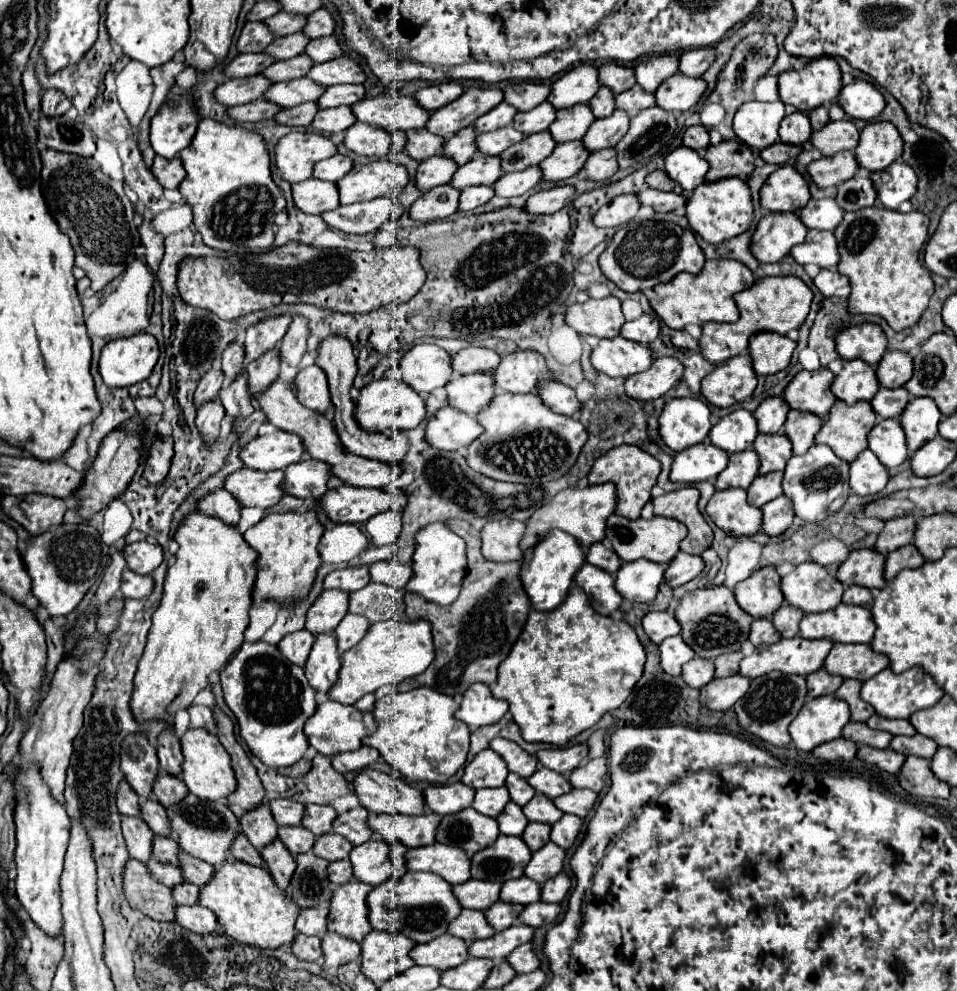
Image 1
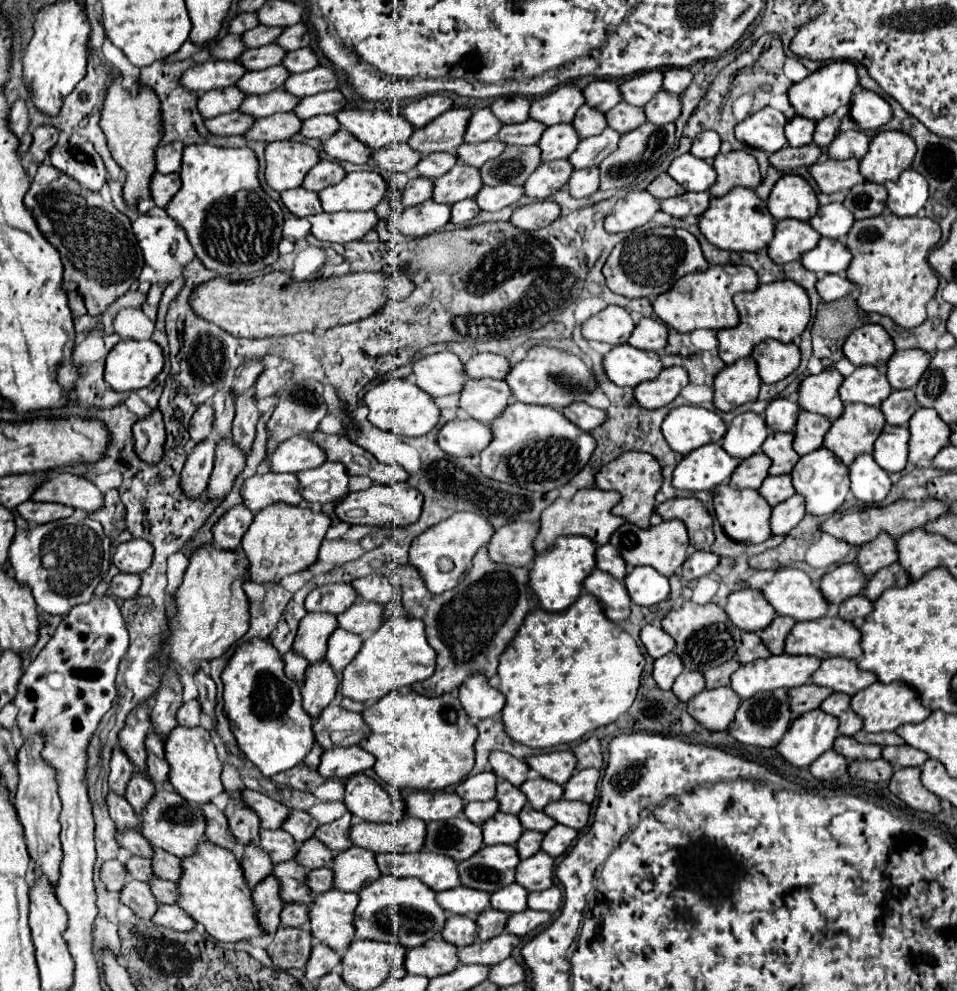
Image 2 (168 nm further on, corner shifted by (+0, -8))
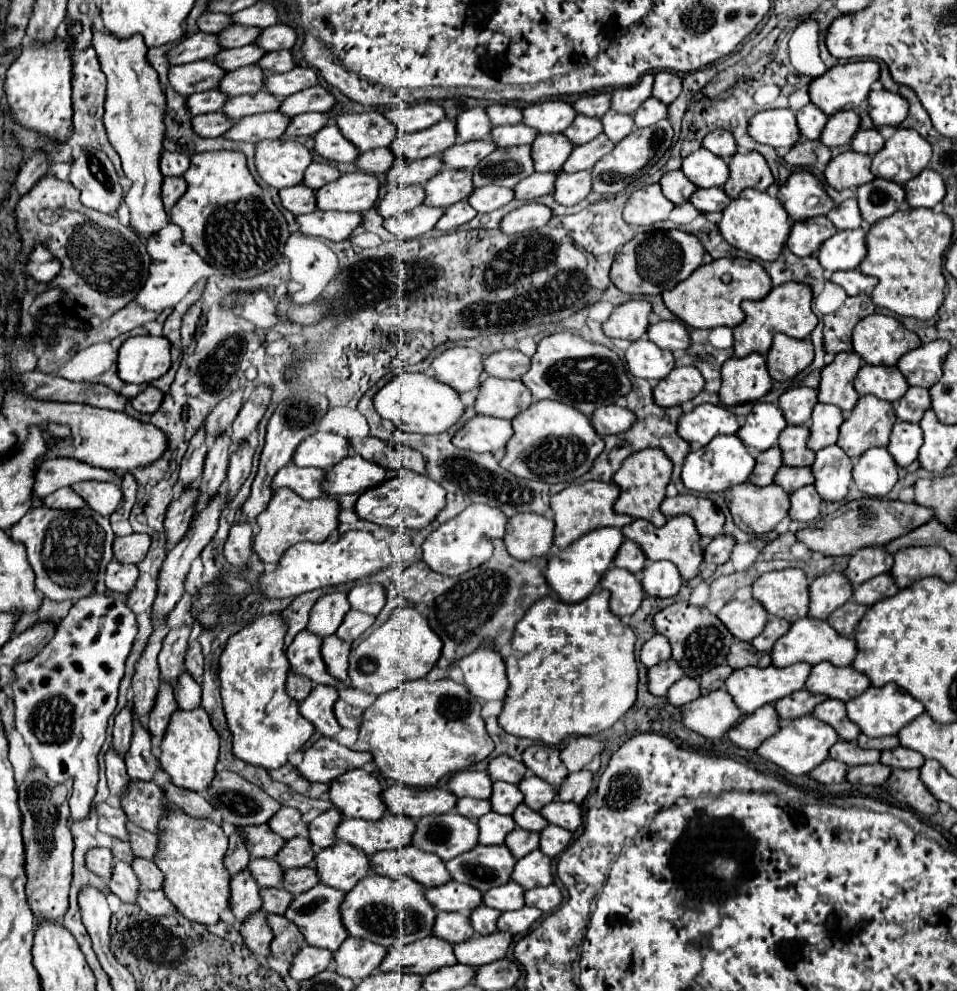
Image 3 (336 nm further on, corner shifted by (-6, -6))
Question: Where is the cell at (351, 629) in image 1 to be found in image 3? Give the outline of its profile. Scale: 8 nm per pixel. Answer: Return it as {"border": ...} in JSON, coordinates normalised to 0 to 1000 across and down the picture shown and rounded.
{"border":[[[348,640],[338,644],[335,648],[335,664],[342,672],[342,678],[354,686],[354,688],[363,688],[363,674],[365,674],[365,658],[367,652],[361,648],[354,648],[354,644],[350,644]]]}

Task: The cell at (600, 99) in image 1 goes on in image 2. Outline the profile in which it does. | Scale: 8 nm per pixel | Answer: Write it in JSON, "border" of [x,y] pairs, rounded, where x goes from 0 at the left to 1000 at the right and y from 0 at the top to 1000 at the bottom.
{"border":[[[609,105],[603,111],[599,127],[605,133],[605,139],[615,139],[615,137],[628,135],[628,131],[634,127],[634,121],[632,121],[632,115],[628,111]]]}

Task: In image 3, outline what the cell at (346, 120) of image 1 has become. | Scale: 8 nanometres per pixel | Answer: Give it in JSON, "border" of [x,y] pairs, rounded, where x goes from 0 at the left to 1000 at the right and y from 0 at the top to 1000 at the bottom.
{"border":[[[323,113],[323,115],[310,115],[308,119],[304,119],[298,137],[300,139],[308,139],[308,137],[327,137],[331,135],[338,125],[342,125],[342,117],[333,115],[333,113]]]}

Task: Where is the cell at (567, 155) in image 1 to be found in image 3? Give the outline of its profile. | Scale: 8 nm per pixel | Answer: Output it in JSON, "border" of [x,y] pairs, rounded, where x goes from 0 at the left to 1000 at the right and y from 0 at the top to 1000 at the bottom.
{"border":[[[557,174],[555,178],[551,178],[546,184],[542,184],[542,188],[536,190],[538,200],[546,202],[546,204],[555,204],[567,196],[576,196],[580,188],[580,176],[563,176]]]}

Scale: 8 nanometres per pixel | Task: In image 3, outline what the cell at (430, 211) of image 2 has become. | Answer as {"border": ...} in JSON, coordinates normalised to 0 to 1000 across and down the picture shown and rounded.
{"border":[[[440,206],[429,214],[404,220],[400,224],[400,228],[406,234],[411,234],[413,238],[417,238],[417,242],[429,242],[429,240],[436,240],[436,238],[450,234],[461,218],[463,218],[463,212]]]}

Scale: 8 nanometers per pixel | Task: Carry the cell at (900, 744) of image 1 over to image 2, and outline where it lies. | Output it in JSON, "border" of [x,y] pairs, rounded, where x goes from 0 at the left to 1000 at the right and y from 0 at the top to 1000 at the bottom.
{"border":[[[944,751],[944,753],[925,753],[923,755],[923,765],[937,777],[939,773],[964,773],[967,767],[971,765],[971,761],[950,753],[950,751]]]}

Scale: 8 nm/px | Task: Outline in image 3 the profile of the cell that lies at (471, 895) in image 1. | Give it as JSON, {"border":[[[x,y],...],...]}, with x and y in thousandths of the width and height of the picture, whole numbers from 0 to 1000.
{"border":[[[467,890],[463,894],[446,896],[444,906],[448,908],[448,912],[452,912],[455,918],[482,922],[490,922],[505,910],[505,902],[501,898],[496,898],[494,894],[484,894],[480,890]]]}

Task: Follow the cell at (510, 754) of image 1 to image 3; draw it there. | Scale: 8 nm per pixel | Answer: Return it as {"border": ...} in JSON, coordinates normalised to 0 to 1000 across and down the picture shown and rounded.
{"border":[[[519,763],[511,769],[509,781],[513,783],[513,787],[526,787],[532,791],[542,791],[549,785],[551,775],[546,773],[546,769],[540,769],[534,763]]]}

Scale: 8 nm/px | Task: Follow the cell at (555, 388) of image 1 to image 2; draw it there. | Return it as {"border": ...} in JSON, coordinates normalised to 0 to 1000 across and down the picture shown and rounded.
{"border":[[[599,406],[595,410],[590,410],[586,414],[588,420],[595,420],[595,426],[599,426],[601,430],[605,430],[611,436],[618,436],[620,432],[624,432],[626,428],[632,426],[632,416],[624,414],[611,406]]]}

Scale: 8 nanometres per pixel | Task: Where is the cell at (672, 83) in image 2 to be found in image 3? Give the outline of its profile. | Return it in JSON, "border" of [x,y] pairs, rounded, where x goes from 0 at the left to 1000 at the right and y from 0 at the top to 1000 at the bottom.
{"border":[[[684,75],[682,83],[682,99],[691,101],[695,107],[699,107],[712,93],[712,79],[707,75]]]}

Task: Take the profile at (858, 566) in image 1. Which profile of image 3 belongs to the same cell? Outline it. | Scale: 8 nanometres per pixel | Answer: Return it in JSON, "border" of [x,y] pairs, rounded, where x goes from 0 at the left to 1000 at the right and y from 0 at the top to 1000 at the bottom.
{"border":[[[866,577],[850,585],[845,591],[845,622],[864,626],[864,622],[881,612],[891,601],[891,591],[881,583],[881,577]]]}

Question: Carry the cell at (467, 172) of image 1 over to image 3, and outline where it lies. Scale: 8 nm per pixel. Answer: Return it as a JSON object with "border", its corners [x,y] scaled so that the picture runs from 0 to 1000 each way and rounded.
{"border":[[[463,170],[444,186],[444,208],[467,210],[475,204],[486,202],[494,194],[492,172],[471,172]]]}

